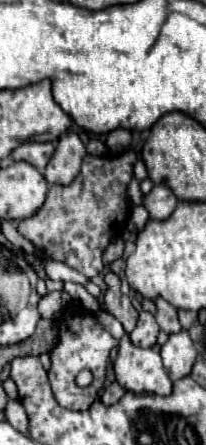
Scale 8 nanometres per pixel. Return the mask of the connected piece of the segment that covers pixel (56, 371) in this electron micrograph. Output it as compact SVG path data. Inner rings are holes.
M67 309L63 313L63 317L57 319L57 327L59 327L59 343L51 351L51 371L49 371L49 381L51 381L53 393L59 401L59 405L63 405L67 409L73 409L73 411L85 411L95 401L103 386L107 357L109 357L111 349L119 345L119 341L113 339L111 335L109 337L101 335L101 333L107 333L107 331L97 323L95 315L85 313L81 309ZM81 369L91 369L91 373L95 377L86 389L81 389L81 387L75 385L75 375Z

